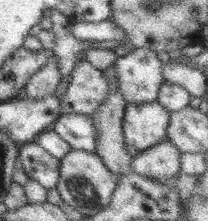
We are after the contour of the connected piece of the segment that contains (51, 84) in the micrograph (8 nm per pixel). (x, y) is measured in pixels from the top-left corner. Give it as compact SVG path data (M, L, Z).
M48 49L48 61L35 71L23 88L21 97L25 99L42 99L53 95L61 84L62 74L52 49Z

